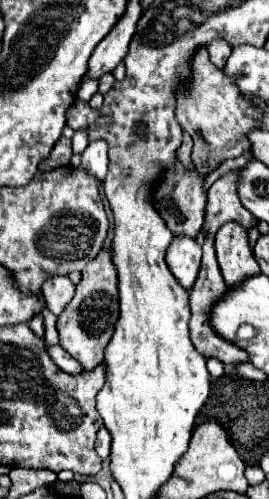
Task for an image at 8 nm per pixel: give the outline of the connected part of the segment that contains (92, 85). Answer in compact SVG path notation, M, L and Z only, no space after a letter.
M84 79L84 83L80 83L80 91L76 91L80 101L90 101L90 97L98 91L98 81L94 79Z

